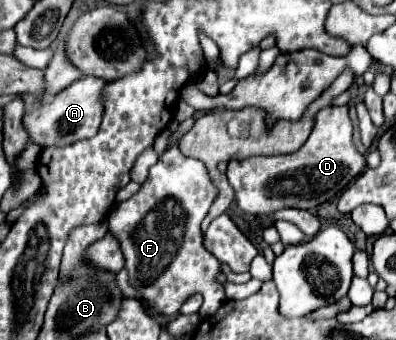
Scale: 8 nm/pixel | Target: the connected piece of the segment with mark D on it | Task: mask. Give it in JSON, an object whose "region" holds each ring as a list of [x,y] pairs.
{"region":[[[343,105],[327,107],[317,113],[315,127],[299,151],[279,157],[231,160],[226,176],[235,189],[235,201],[243,213],[271,215],[285,207],[313,209],[329,201],[339,191],[343,191],[365,167],[365,155],[361,155],[353,145],[353,123],[349,119],[349,107]]]}

